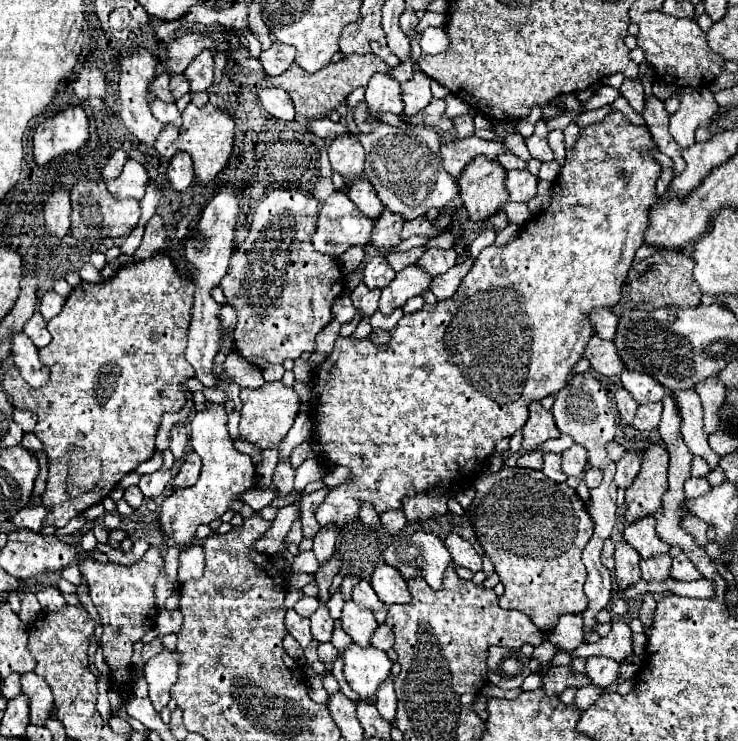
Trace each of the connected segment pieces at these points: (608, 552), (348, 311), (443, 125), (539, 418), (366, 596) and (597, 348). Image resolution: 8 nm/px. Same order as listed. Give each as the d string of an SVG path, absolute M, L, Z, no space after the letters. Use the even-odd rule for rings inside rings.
M605 540L603 552L601 552L601 562L603 562L609 570L613 570L613 566L615 566L615 562L613 562L613 550L615 550L613 540Z
M343 292L343 294L335 300L335 304L333 304L333 318L335 318L337 322L345 324L345 322L349 322L353 316L355 316L353 302L351 302L349 294L347 294L347 292Z
M433 98L431 104L429 104L425 110L421 110L419 114L407 116L402 113L399 117L401 120L409 122L409 124L415 124L415 126L431 126L431 128L435 128L439 134L445 134L445 132L453 130L453 118L447 116L445 108L447 108L445 100Z
M531 402L529 404L529 420L523 426L523 434L525 434L523 446L521 446L516 454L509 457L509 462L505 462L503 467L516 467L517 460L527 450L533 450L535 446L539 446L545 440L559 438L559 432L557 432L557 426L555 426L555 420L553 420L551 410L545 410L541 406L541 402Z
M361 580L361 582L357 582L355 586L353 586L353 592L351 592L351 600L355 602L355 604L359 604L359 606L363 606L363 608L369 608L369 610L377 610L377 608L381 608L381 600L377 600L377 594L373 592L373 588L369 586L369 582L365 582L365 580Z
M593 336L589 340L589 344L585 346L583 358L589 360L589 364L595 372L605 374L605 376L621 374L625 370L625 368L621 368L621 360L617 360L617 348L613 348L611 340L601 340L597 336Z

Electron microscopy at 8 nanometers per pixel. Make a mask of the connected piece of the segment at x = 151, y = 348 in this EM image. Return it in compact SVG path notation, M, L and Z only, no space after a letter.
M165 252L119 268L111 282L81 282L71 290L63 310L47 324L53 340L47 348L39 350L41 362L51 370L47 384L31 388L15 366L5 372L3 388L11 396L13 406L39 416L33 434L43 442L49 466L41 506L51 508L43 526L67 526L71 518L79 516L91 504L101 502L123 474L137 470L141 462L153 456L161 416L165 412L179 412L185 406L187 398L181 384L193 378L195 372L183 354L191 320L193 288L191 280L177 274L175 264Z

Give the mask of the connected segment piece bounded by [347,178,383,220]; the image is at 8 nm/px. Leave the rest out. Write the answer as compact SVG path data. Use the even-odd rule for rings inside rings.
M355 178L355 180L351 182L351 186L349 186L347 196L357 204L357 208L359 208L365 216L369 216L369 218L373 218L373 220L383 212L383 206L381 206L379 200L377 200L375 188L373 188L371 182L365 180L365 178Z

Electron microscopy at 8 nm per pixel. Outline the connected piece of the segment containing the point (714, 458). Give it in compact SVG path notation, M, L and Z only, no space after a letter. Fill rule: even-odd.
M695 388L681 390L681 392L671 392L677 404L677 412L681 416L681 436L693 456L701 456L707 460L709 468L715 470L719 466L721 456L715 454L709 448L707 434L703 432L703 406L699 400L699 394Z

